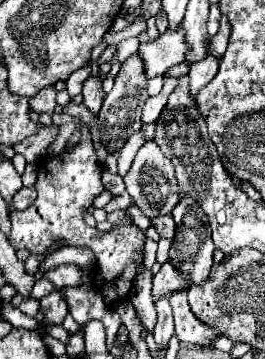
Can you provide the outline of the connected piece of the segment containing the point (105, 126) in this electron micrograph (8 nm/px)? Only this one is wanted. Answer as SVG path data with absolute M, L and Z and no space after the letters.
M133 54L121 64L121 70L119 70L119 74L115 78L115 86L105 96L103 106L101 106L99 114L97 114L99 124L101 124L99 126L101 146L107 150L107 154L119 154L119 150L123 148L127 138L133 136L135 130L141 128L141 106L145 104L145 98L149 98L145 86L147 86L147 78L143 74L141 58L139 58L139 54Z

